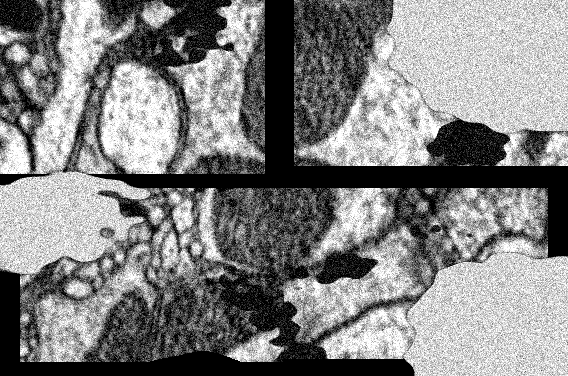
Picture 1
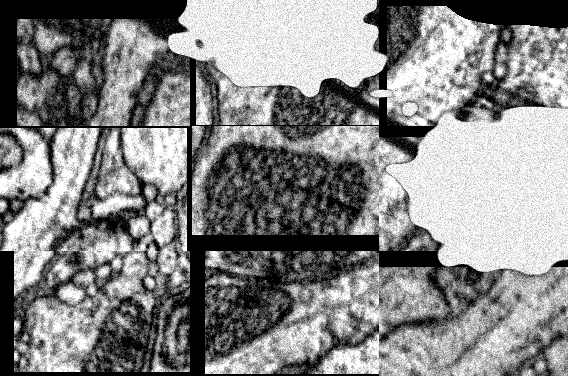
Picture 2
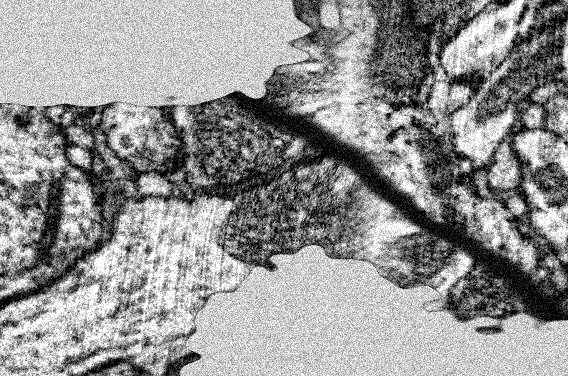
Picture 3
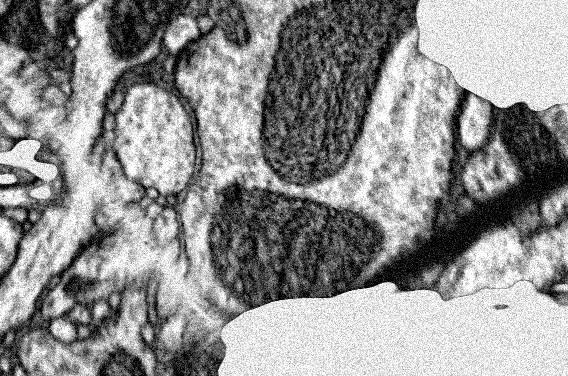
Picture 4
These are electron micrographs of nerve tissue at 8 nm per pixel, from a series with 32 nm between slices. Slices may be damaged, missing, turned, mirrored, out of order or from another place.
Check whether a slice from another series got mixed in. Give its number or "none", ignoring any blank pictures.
3

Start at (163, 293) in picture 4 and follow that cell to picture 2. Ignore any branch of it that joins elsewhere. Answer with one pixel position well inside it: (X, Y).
(167, 258)

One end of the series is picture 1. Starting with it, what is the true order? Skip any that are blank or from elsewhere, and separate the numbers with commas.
1, 2, 4

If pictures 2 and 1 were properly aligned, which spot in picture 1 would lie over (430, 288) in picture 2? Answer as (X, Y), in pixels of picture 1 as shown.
(403, 272)

